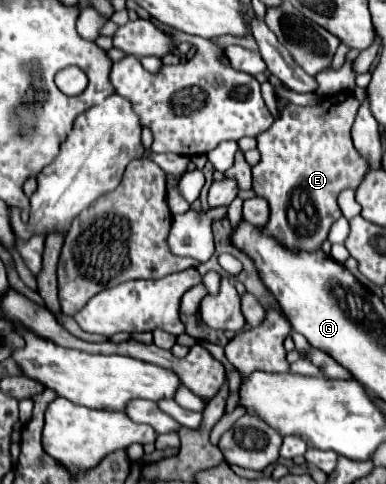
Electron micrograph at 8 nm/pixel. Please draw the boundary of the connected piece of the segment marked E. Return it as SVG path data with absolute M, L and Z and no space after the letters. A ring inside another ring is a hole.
M337 93L337 95L325 97L317 107L299 107L299 105L289 103L289 105L281 111L281 117L279 117L277 121L273 121L273 125L271 125L267 131L263 131L263 133L257 135L257 149L259 149L259 153L261 153L261 159L259 159L259 163L253 167L253 191L255 191L255 195L267 199L269 209L271 209L271 215L269 215L267 225L263 227L263 233L265 233L267 237L275 237L275 239L277 239L281 245L285 245L287 249L295 249L295 251L315 251L315 249L319 249L321 243L327 239L329 227L341 217L341 209L339 209L339 205L337 205L337 195L339 195L339 191L345 189L345 187L359 187L359 183L363 181L363 177L365 177L365 173L367 173L367 161L355 151L353 141L351 141L351 125L353 125L353 121L355 121L357 109L359 109L359 103L357 103L357 99L353 97L353 93Z

